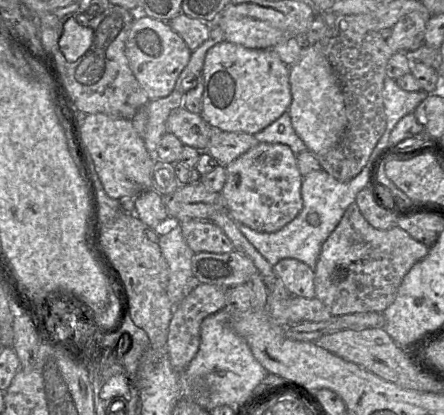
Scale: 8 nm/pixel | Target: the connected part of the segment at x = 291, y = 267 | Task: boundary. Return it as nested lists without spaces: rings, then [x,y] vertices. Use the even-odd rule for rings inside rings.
[[[291,258],[282,259],[273,271],[291,295],[306,299],[316,297],[315,272],[305,263]]]

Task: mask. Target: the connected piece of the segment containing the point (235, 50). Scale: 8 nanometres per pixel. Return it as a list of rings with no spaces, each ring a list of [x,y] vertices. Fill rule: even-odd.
[[[228,41],[219,42],[206,55],[202,77],[201,115],[213,129],[254,136],[287,112],[292,101],[290,66],[273,49],[251,49]]]

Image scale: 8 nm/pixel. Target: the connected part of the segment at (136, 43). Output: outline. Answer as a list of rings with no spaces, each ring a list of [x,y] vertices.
[[[145,16],[134,20],[126,40],[125,54],[135,78],[149,100],[157,100],[172,93],[192,51],[168,22]]]

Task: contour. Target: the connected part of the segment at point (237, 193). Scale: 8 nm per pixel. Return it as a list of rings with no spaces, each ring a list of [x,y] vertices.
[[[258,143],[225,166],[226,182],[221,191],[225,209],[239,225],[258,232],[281,230],[302,210],[301,183],[296,155],[280,143]]]

